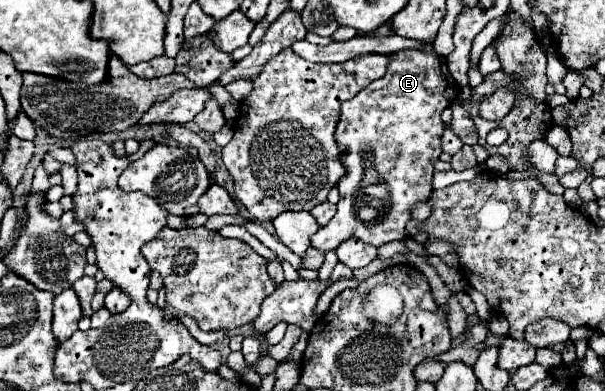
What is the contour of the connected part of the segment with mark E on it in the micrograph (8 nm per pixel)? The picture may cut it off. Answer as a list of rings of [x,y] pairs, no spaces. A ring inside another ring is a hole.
[[[398,51],[392,55],[388,71],[384,77],[374,79],[366,89],[362,89],[354,99],[342,103],[340,121],[336,125],[336,143],[340,149],[340,161],[346,169],[346,175],[338,181],[340,201],[338,211],[330,219],[328,225],[320,227],[312,235],[312,247],[318,247],[320,251],[336,249],[340,243],[344,243],[350,237],[358,237],[364,243],[382,245],[388,241],[404,239],[404,227],[410,221],[410,207],[414,203],[424,203],[432,193],[432,175],[434,175],[434,163],[438,161],[442,147],[440,139],[444,133],[444,123],[440,119],[440,113],[450,105],[450,101],[458,95],[458,85],[452,81],[452,77],[446,71],[444,59],[438,53],[422,53],[422,51]],[[372,207],[370,219],[364,219],[360,215],[360,209]]]

